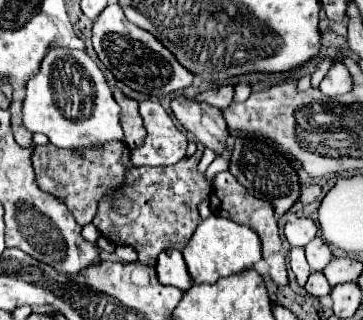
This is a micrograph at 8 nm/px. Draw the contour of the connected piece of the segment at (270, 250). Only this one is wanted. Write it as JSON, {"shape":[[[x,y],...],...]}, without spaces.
{"shape":[[[217,173],[217,177],[213,179],[213,189],[209,195],[209,207],[211,213],[221,215],[221,217],[231,217],[237,223],[249,225],[253,231],[257,231],[257,235],[261,237],[263,243],[263,259],[269,265],[269,275],[277,285],[285,285],[287,281],[287,269],[285,269],[285,257],[281,253],[281,237],[279,237],[279,227],[277,227],[277,219],[275,219],[275,211],[271,207],[269,201],[257,199],[251,193],[247,193],[247,189],[229,173]]]}

